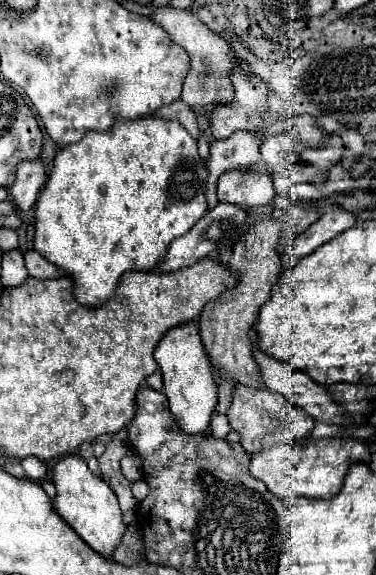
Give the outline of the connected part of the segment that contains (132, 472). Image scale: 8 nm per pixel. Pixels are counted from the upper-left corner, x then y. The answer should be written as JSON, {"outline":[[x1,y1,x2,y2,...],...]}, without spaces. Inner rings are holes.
{"outline":[[132,447,128,449,128,453,126,453,126,457,122,459,120,467,122,467,122,475,124,475,126,479,130,479,130,481,142,479,142,475,140,475,142,461,140,461,140,455,138,455,138,453,136,453]]}

